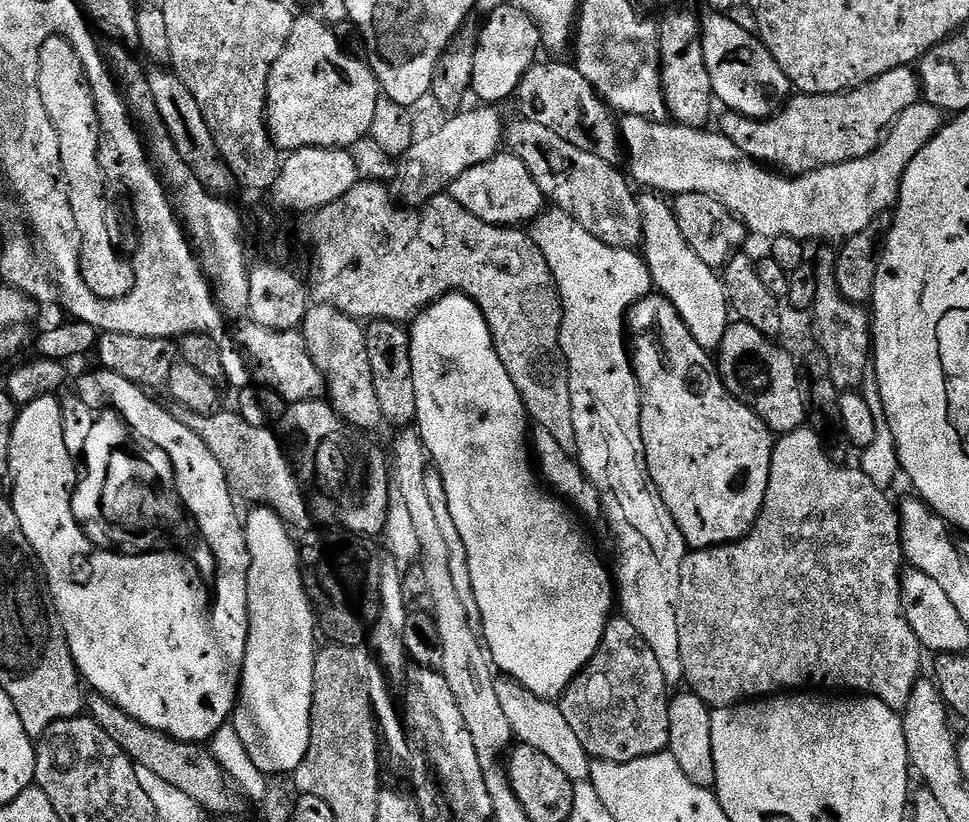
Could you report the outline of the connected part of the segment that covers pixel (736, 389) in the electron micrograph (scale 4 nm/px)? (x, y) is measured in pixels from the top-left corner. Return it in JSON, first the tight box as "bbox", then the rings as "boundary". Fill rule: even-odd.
{"bbox":[718,322,809,434],"boundary":[[[732,322],[729,323],[718,349],[718,367],[726,390],[730,390],[734,398],[750,406],[750,410],[754,410],[754,414],[758,414],[758,418],[766,422],[773,434],[793,432],[805,427],[807,420],[804,419],[808,416],[809,408],[797,361],[789,349],[788,353],[786,349],[779,348],[778,344],[763,336],[752,325]]]}

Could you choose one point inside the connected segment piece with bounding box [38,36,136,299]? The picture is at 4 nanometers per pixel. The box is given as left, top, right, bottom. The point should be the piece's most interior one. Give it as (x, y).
(62, 80)

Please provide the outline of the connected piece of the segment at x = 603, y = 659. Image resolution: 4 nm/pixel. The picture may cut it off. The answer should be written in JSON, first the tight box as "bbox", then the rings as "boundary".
{"bbox":[558,614,670,764],"boundary":[[[616,614],[609,619],[594,658],[573,678],[558,703],[562,714],[566,714],[566,722],[574,726],[574,734],[582,738],[582,746],[586,746],[593,761],[621,764],[653,756],[667,749],[670,738],[669,699],[670,685],[666,674],[662,674],[662,665],[654,655],[654,650],[650,650],[650,642],[646,642],[646,638],[642,638],[642,634],[638,634],[637,628],[623,615]]]}

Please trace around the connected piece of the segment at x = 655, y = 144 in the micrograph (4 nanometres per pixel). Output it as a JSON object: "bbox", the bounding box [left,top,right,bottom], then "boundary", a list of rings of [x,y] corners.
{"bbox":[618,102,946,242],"boundary":[[[917,102],[914,106],[910,106],[906,110],[902,110],[902,114],[897,120],[892,123],[892,127],[888,129],[885,137],[881,140],[877,148],[870,154],[866,154],[866,158],[858,158],[850,162],[842,162],[834,166],[826,166],[819,168],[813,172],[807,172],[801,176],[789,176],[781,174],[779,171],[773,170],[763,164],[757,164],[754,160],[749,160],[740,155],[738,146],[734,146],[734,142],[730,142],[730,138],[721,136],[719,131],[705,130],[704,128],[687,128],[684,124],[677,124],[675,122],[665,122],[663,120],[654,120],[646,116],[626,116],[621,115],[618,120],[618,127],[620,129],[620,138],[622,141],[623,151],[626,153],[626,160],[628,156],[628,168],[626,172],[629,177],[637,185],[645,184],[645,189],[651,190],[656,194],[675,194],[681,196],[682,194],[708,194],[714,197],[718,202],[722,202],[722,206],[726,206],[735,214],[740,223],[744,225],[749,233],[752,232],[756,236],[768,236],[767,238],[775,238],[777,236],[789,236],[801,242],[809,242],[808,240],[837,240],[843,242],[850,239],[854,234],[862,234],[862,230],[866,230],[870,226],[870,222],[874,222],[874,218],[885,215],[895,205],[900,198],[900,179],[906,174],[906,170],[910,166],[910,162],[914,162],[914,158],[918,154],[918,150],[922,150],[922,146],[926,146],[932,141],[944,127],[946,123],[946,116],[941,109],[930,106],[923,102]]]}

